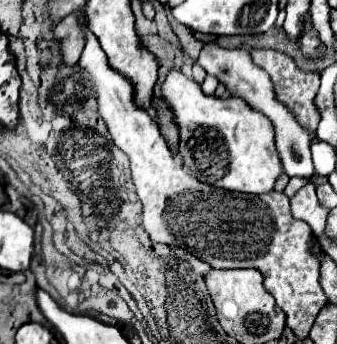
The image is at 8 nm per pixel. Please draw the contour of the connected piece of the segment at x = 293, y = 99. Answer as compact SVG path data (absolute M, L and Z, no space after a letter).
M253 49L251 51L253 63L259 65L261 69L265 69L275 85L275 95L281 103L285 103L295 115L297 119L301 119L301 123L305 123L305 127L309 127L309 131L315 131L317 123L319 123L319 115L317 115L317 107L313 105L313 99L317 95L319 89L319 75L313 73L305 73L297 67L295 59L289 57L287 53L281 51L273 51L273 49Z

